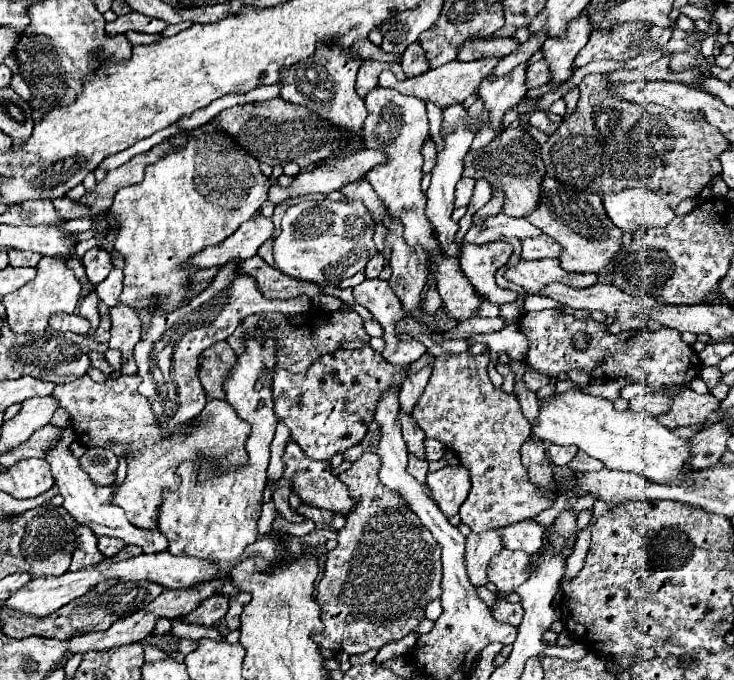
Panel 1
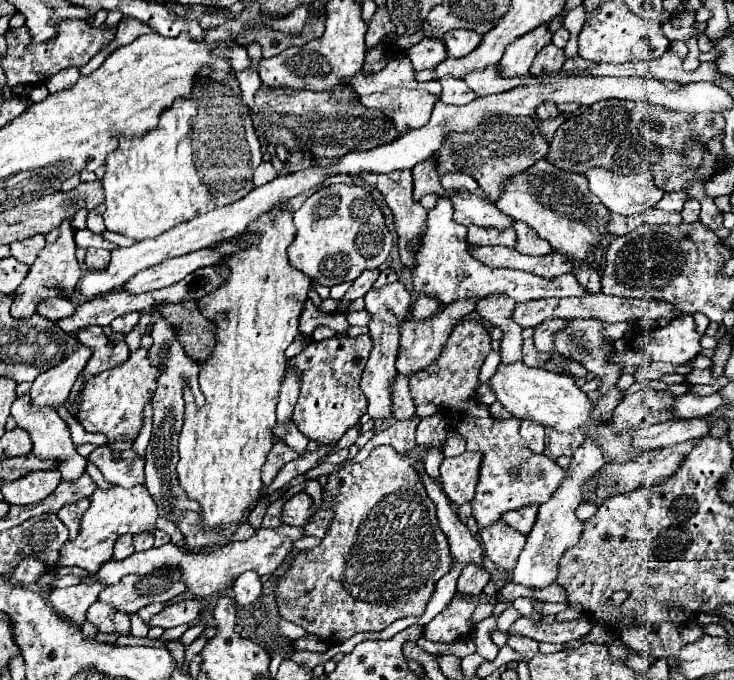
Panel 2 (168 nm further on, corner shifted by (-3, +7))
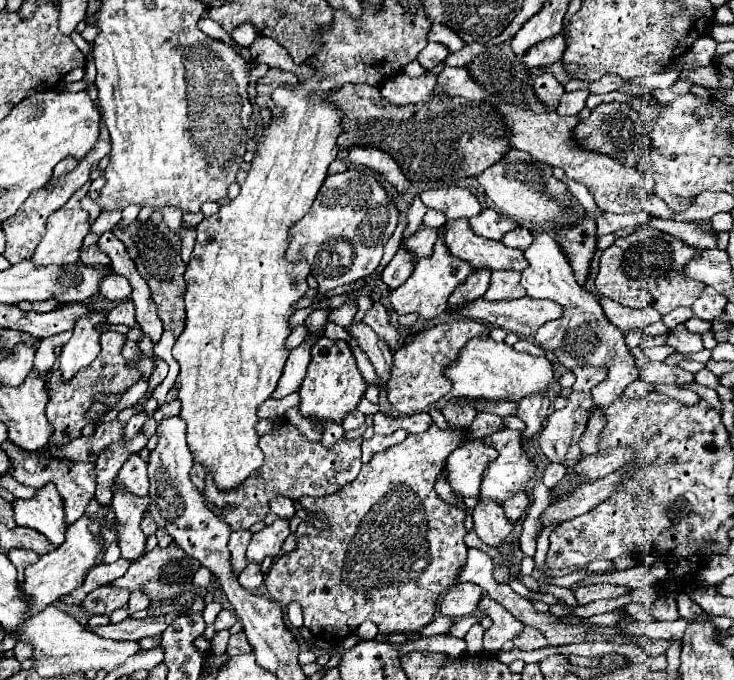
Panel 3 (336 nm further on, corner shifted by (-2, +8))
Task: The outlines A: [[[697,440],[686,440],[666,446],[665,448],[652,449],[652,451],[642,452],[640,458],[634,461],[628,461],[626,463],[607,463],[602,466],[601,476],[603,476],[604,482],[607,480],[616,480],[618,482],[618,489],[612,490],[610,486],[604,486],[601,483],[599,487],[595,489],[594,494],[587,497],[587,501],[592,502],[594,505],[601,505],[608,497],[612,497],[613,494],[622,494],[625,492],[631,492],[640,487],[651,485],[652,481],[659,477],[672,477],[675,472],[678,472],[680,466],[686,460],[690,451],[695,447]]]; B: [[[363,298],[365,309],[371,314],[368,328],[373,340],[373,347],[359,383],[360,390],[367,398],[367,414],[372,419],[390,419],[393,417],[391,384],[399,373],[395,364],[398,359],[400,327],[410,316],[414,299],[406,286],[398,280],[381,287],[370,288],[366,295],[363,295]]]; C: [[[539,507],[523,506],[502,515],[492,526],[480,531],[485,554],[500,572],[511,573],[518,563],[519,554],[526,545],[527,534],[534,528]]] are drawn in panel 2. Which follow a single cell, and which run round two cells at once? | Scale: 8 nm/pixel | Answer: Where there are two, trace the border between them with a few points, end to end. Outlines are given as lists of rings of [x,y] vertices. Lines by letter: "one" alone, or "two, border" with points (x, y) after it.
A: one
B: one
C: two, border (502, 519), (507, 525), (517, 529), (526, 536)

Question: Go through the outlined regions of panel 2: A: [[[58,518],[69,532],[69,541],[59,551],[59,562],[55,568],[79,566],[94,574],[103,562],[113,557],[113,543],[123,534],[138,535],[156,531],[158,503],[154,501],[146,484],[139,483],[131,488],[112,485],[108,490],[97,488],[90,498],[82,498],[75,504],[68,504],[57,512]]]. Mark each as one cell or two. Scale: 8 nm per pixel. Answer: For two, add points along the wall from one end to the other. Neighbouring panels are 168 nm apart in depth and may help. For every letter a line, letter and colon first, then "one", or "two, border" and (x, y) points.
A: two, border (89, 498), (90, 503), (81, 515), (77, 535), (69, 540)

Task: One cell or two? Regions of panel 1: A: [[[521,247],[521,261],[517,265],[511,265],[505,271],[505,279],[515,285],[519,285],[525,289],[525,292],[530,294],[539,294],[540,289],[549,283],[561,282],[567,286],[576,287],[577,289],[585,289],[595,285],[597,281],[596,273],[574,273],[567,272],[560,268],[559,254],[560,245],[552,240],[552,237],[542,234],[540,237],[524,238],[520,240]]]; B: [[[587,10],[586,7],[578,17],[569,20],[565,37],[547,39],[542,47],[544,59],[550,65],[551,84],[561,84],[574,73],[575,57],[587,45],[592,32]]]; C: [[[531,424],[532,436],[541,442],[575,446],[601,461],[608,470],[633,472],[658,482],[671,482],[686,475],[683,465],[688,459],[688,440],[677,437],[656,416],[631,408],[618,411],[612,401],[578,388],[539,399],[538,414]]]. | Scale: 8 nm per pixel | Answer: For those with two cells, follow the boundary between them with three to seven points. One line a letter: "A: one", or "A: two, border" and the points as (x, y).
A: two, border (521, 258), (539, 258), (557, 258)
B: one
C: one

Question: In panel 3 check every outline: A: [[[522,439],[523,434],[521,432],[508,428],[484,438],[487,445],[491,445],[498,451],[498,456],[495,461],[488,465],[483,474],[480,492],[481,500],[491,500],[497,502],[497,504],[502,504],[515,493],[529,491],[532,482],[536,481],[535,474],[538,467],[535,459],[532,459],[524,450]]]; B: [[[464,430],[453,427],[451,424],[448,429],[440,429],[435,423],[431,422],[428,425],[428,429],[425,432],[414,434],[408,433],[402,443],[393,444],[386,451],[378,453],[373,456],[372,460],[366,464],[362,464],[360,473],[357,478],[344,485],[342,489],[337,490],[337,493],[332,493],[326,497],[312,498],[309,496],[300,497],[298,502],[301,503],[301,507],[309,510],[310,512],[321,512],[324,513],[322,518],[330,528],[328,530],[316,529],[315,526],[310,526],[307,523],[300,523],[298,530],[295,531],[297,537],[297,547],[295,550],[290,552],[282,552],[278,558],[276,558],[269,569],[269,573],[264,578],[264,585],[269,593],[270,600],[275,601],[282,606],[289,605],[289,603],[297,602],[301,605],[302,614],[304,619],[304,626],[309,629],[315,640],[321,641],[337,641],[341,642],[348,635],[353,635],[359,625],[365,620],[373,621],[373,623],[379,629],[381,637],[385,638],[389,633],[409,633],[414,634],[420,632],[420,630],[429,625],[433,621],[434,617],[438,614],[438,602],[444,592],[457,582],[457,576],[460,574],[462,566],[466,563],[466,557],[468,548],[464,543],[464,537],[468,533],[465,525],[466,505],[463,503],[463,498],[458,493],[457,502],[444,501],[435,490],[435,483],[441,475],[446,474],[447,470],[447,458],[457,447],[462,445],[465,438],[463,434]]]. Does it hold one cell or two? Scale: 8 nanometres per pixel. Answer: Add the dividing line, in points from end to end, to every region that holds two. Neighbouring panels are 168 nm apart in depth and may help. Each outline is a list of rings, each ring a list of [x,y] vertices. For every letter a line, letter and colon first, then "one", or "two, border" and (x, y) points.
A: one
B: one

